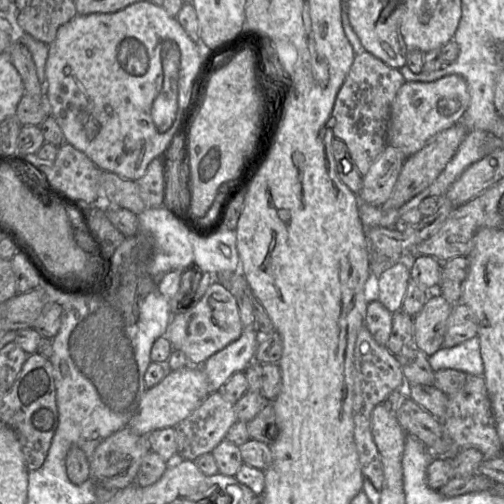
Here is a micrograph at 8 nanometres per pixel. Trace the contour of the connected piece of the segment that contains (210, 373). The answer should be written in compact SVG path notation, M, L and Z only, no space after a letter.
M254 324L254 326L244 328L243 333L237 340L212 355L207 361L204 362L203 365L200 366L208 377L211 393L220 391L233 374L237 372L244 372L247 369L250 363L254 360L258 343L259 334L255 329Z

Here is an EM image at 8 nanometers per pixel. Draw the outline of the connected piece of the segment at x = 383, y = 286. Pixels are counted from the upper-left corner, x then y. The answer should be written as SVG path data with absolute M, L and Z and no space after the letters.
M409 260L397 262L378 278L377 300L393 314L402 307L409 279Z

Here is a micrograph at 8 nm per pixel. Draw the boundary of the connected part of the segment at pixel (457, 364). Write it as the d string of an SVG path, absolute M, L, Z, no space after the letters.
M477 336L450 348L440 348L428 358L428 361L434 372L453 369L468 375L483 376L484 373L480 341Z

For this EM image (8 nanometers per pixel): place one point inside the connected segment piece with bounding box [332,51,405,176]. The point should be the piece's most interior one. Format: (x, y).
(360, 117)

